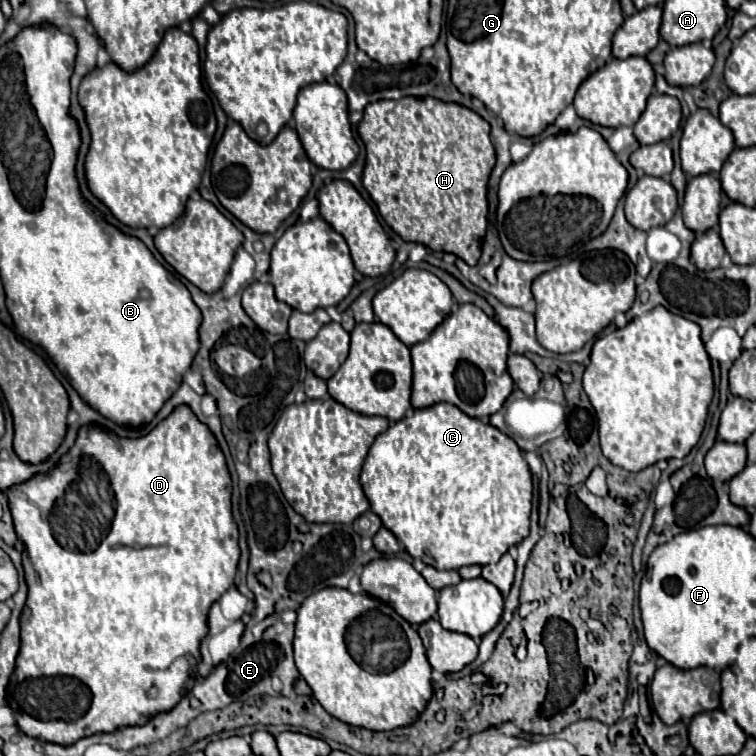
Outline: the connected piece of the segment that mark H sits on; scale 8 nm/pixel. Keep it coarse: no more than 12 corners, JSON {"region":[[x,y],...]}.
{"region":[[366,105],[362,183],[404,241],[476,265],[488,121]]}

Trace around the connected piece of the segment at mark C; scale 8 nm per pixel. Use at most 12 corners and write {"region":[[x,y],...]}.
{"region":[[452,403],[380,433],[360,483],[436,569],[530,531],[508,435]]}

